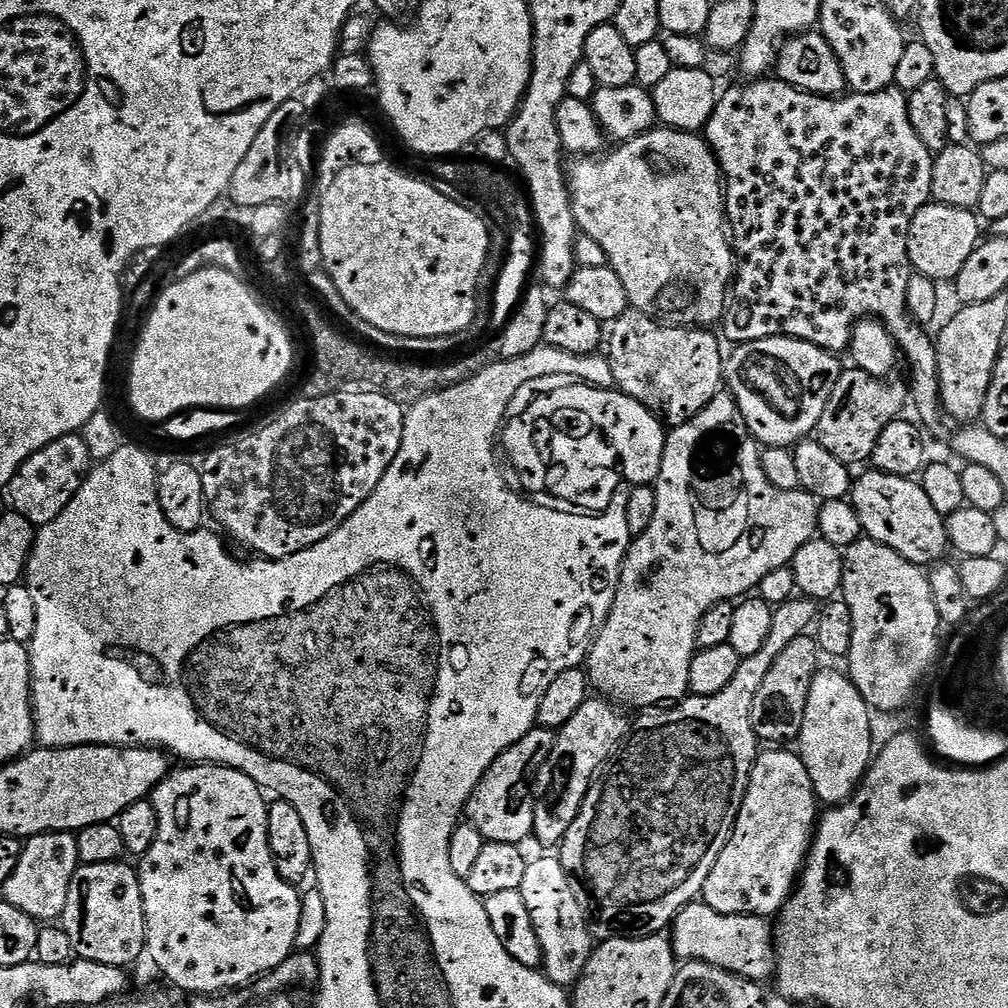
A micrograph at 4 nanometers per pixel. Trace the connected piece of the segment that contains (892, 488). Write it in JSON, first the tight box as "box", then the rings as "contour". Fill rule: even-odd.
{"box":[850,470,950,566],"contour":[[[869,470],[864,477],[853,483],[850,503],[858,514],[864,527],[864,536],[876,540],[879,544],[890,546],[902,558],[912,564],[932,566],[943,561],[950,552],[948,535],[944,529],[945,517],[934,510],[930,498],[926,498],[924,489],[915,479],[898,477],[894,474]]]}

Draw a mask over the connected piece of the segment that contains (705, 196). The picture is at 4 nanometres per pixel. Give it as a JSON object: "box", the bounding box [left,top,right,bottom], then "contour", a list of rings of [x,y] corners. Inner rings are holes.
{"box":[567,126,734,329],"contour":[[[657,126],[651,132],[643,132],[638,138],[617,143],[616,148],[603,154],[586,156],[577,159],[576,165],[567,173],[568,191],[572,194],[572,213],[576,219],[577,229],[583,235],[594,238],[602,250],[606,250],[608,267],[617,272],[626,288],[628,303],[635,311],[644,312],[661,324],[674,324],[690,328],[707,329],[724,315],[724,305],[728,303],[730,285],[734,279],[734,249],[730,239],[730,229],[724,215],[724,181],[720,174],[720,167],[716,161],[708,141],[703,135],[694,132],[680,132],[676,128]]]}

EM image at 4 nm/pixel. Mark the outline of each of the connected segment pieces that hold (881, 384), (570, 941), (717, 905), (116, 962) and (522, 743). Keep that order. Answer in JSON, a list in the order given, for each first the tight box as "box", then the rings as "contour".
[{"box":[814,366,910,466],"contour":[[[855,366],[841,371],[838,382],[834,386],[834,394],[830,394],[830,402],[826,402],[826,410],[822,410],[822,418],[818,422],[814,439],[823,448],[830,450],[834,458],[842,463],[855,466],[865,460],[871,461],[872,452],[876,448],[879,435],[886,430],[889,423],[901,415],[900,412],[910,400],[910,388],[907,383],[888,384],[887,379],[866,374]]]},{"box":[520,855,594,986],"contour":[[[555,855],[529,859],[520,893],[530,912],[530,922],[534,922],[534,934],[538,934],[544,951],[544,975],[561,986],[575,985],[592,956],[594,937],[588,926],[586,909],[559,859]]]},{"box":[701,748,820,918],"contour":[[[768,748],[761,751],[752,766],[751,778],[748,782],[747,790],[741,797],[736,815],[736,822],[732,824],[729,838],[726,846],[722,850],[722,854],[718,856],[717,862],[710,870],[710,875],[706,880],[706,886],[703,887],[701,892],[703,903],[710,906],[712,910],[718,911],[722,914],[739,914],[739,916],[758,915],[765,918],[773,917],[777,915],[781,909],[784,908],[784,904],[792,895],[800,873],[803,871],[804,861],[807,859],[808,851],[811,848],[811,843],[815,835],[815,827],[818,823],[820,816],[820,806],[816,798],[816,791],[813,790],[813,783],[810,782],[809,771],[806,770],[805,764],[802,762],[799,753],[795,751],[788,752],[786,748]]]},{"box":[62,862,146,969],"contour":[[[123,862],[79,865],[70,882],[62,927],[70,938],[73,953],[81,960],[102,962],[102,966],[127,969],[146,952],[144,903],[135,867]]]},{"box":[466,726,555,845],"contour":[[[537,726],[504,751],[486,770],[466,805],[467,823],[475,826],[484,841],[523,845],[524,839],[532,836],[536,805],[534,781],[540,767],[548,761],[555,741],[555,735],[549,729]]]}]

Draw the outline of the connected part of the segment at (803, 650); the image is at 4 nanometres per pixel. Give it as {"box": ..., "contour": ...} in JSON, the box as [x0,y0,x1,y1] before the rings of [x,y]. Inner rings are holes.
{"box":[752,634,822,746],"contour":[[[805,634],[794,638],[782,654],[778,654],[774,666],[770,666],[758,694],[754,694],[752,707],[752,725],[757,741],[768,746],[784,746],[787,740],[795,741],[802,730],[806,718],[806,706],[810,698],[810,686],[821,667],[822,653],[816,645],[815,635]],[[820,664],[820,665],[819,665]]]}

